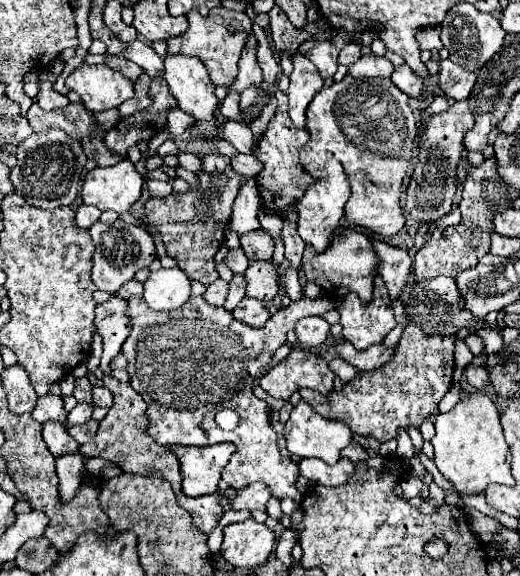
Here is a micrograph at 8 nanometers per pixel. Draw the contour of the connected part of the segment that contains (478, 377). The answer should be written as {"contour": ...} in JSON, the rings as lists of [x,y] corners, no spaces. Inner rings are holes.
{"contour":[[[469,364],[465,368],[465,378],[471,386],[475,386],[477,390],[485,388],[489,384],[489,374],[485,370],[485,366],[477,366],[477,364]]]}

